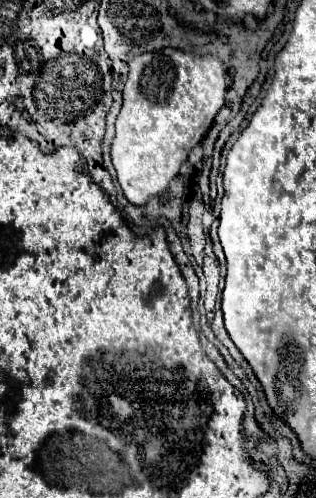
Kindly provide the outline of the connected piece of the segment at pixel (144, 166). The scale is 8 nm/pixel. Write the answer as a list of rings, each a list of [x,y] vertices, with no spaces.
[[[167,47],[137,55],[129,63],[123,107],[117,115],[117,133],[111,143],[111,163],[123,195],[131,205],[145,205],[179,175],[189,151],[201,143],[215,113],[223,107],[227,83],[221,61],[211,55],[199,57]]]

